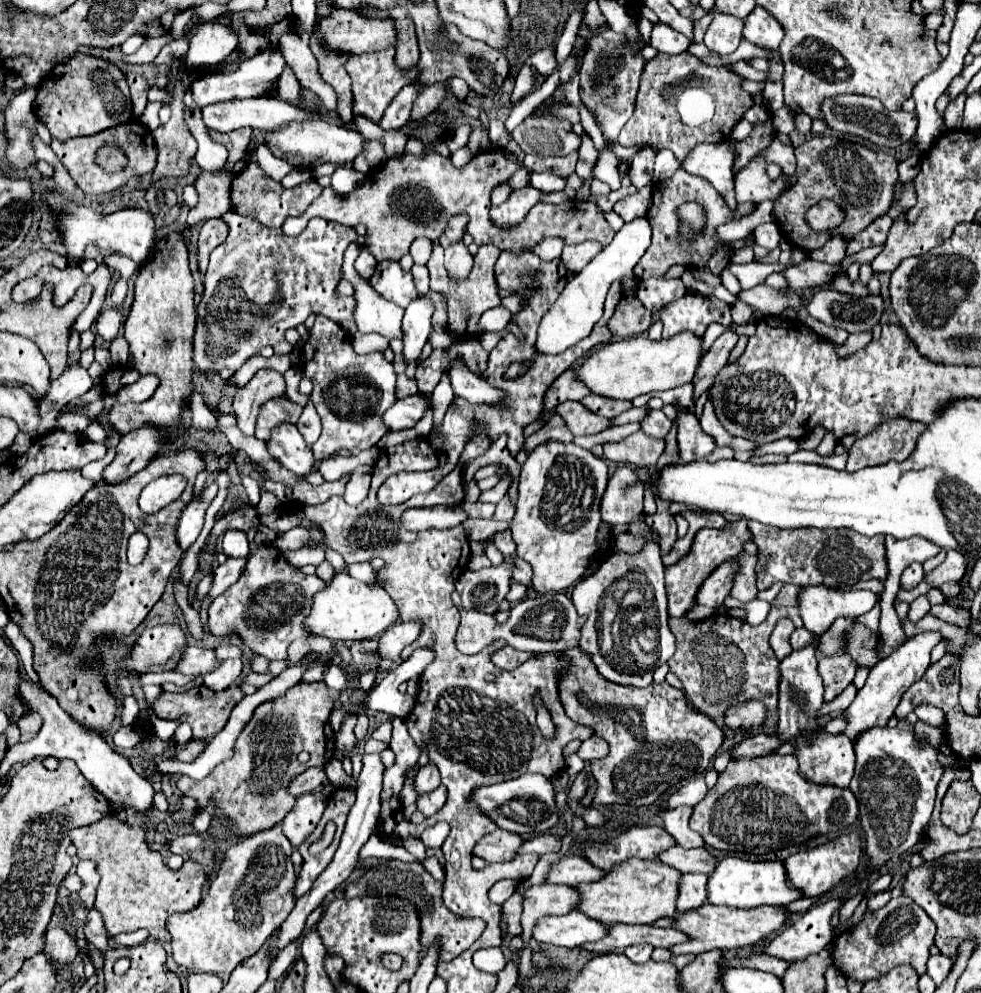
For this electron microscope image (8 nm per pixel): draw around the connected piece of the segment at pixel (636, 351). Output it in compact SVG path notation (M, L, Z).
M681 332L673 338L651 340L647 336L631 336L623 340L613 340L593 354L585 358L581 366L577 366L577 376L583 380L595 394L633 400L641 394L677 388L685 382L691 382L695 372L701 366L703 348L701 338L689 332Z

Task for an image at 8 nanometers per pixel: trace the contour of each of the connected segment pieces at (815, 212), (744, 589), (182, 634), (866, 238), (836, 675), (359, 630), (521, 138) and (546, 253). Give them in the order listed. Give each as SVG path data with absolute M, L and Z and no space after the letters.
M823 200L807 212L807 222L813 230L835 228L835 226L839 226L841 220L843 220L843 212L831 200Z
M741 554L741 568L739 574L735 576L735 584L731 590L731 596L741 600L741 602L751 602L757 598L757 556L749 556L749 554Z
M179 624L147 628L135 642L133 654L125 662L125 668L141 674L175 670L181 660L181 650L187 648L187 638L187 630L183 630Z
M879 216L871 226L867 226L867 230L863 230L863 234L857 234L849 242L847 254L855 254L855 252L869 248L869 246L883 246L889 236L891 224L893 224L893 220L889 216Z
M839 654L835 658L819 658L819 674L825 682L825 702L839 696L855 678L857 660L849 654Z
M339 572L327 584L327 590L315 594L311 614L307 616L307 630L317 636L327 636L333 642L335 640L349 642L349 640L377 638L397 620L399 608L379 584L365 584L361 580L351 578L345 572Z
M529 116L521 126L513 130L513 140L523 148L523 152L537 156L565 156L581 148L581 136L571 130L571 124L567 120L549 116Z
M543 238L539 244L533 246L533 252L537 256L541 256L543 260L553 260L557 256L561 256L565 240L563 238Z

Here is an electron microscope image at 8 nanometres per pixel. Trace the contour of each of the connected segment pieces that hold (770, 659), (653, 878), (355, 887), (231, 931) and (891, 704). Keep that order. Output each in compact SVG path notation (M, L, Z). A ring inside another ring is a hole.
M771 608L761 626L749 626L745 620L731 616L711 616L701 622L671 618L669 630L677 638L677 652L667 662L671 672L683 682L687 700L711 720L725 716L727 708L737 702L759 700L767 708L765 728L777 724L777 686L779 660L775 658L769 636L781 618L795 618L795 608Z
M631 858L631 862L623 862L623 866L617 866L613 872L607 872L607 878L577 886L577 890L583 892L581 906L577 906L577 910L583 910L587 916L605 924L633 924L631 920L641 920L635 924L653 924L663 916L675 916L681 876L683 872L663 862Z
M387 860L387 862L381 862L381 864L373 866L365 874L361 874L355 882L351 882L345 890L345 898L351 900L351 898L359 898L359 896L373 896L373 894L395 894L395 896L411 902L417 908L419 926L421 926L419 960L425 958L427 950L439 938L437 962L451 962L453 958L457 958L461 952L465 952L481 936L481 932L485 930L485 922L479 920L479 918L461 918L461 916L453 914L445 906L445 902L441 898L441 890L443 890L443 886L421 864Z
M281 824L255 832L253 836L247 836L239 844L231 846L217 878L211 884L209 896L203 898L201 904L189 914L177 914L167 920L167 930L173 938L173 960L191 972L229 974L235 964L255 954L263 946L263 938L267 938L267 928L261 930L261 924L267 922L263 916L267 912L279 912L283 922L289 908L295 906L295 872L291 852L293 846L285 838ZM269 894L281 894L281 898Z
M921 632L917 636L911 636L903 646L895 650L895 654L883 658L879 666L873 666L869 672L869 678L865 686L857 692L857 698L847 708L847 728L843 734L847 734L851 740L855 740L855 734L861 734L861 730L867 730L871 726L885 726L887 720L893 716L901 696L909 690L911 684L915 684L927 670L931 662L931 650L941 642L939 632Z

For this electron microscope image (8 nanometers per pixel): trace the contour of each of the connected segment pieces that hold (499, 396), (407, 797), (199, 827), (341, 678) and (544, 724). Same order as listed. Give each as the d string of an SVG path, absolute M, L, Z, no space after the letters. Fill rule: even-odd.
M457 358L451 366L451 384L453 384L453 392L455 396L461 396L465 400L469 400L471 404L495 404L495 402L501 402L503 400L503 392L487 382L481 382L479 376L475 376L467 364Z
M415 764L415 770L413 770L411 778L407 778L407 788L401 790L401 804L403 804L403 806L415 804L415 800L417 800L417 796L415 796L415 792L413 792L413 778L415 778L415 774L417 774L417 768L419 768L419 766Z
M210 800L206 808L199 811L201 812L196 812L194 815L193 829L198 834L203 834L209 829L211 825L214 812L214 802Z
M325 664L323 666L323 682L329 686L329 688L335 688L335 690L343 690L347 688L347 674L341 666L337 664Z
M539 692L533 694L533 706L535 706L535 712L537 712L537 726L539 726L541 734L543 734L543 738L545 738L547 742L553 740L555 734L557 734L557 726L555 726L553 718L551 718L551 712L549 712L549 708L545 706L545 702L543 702L543 698L541 698Z

